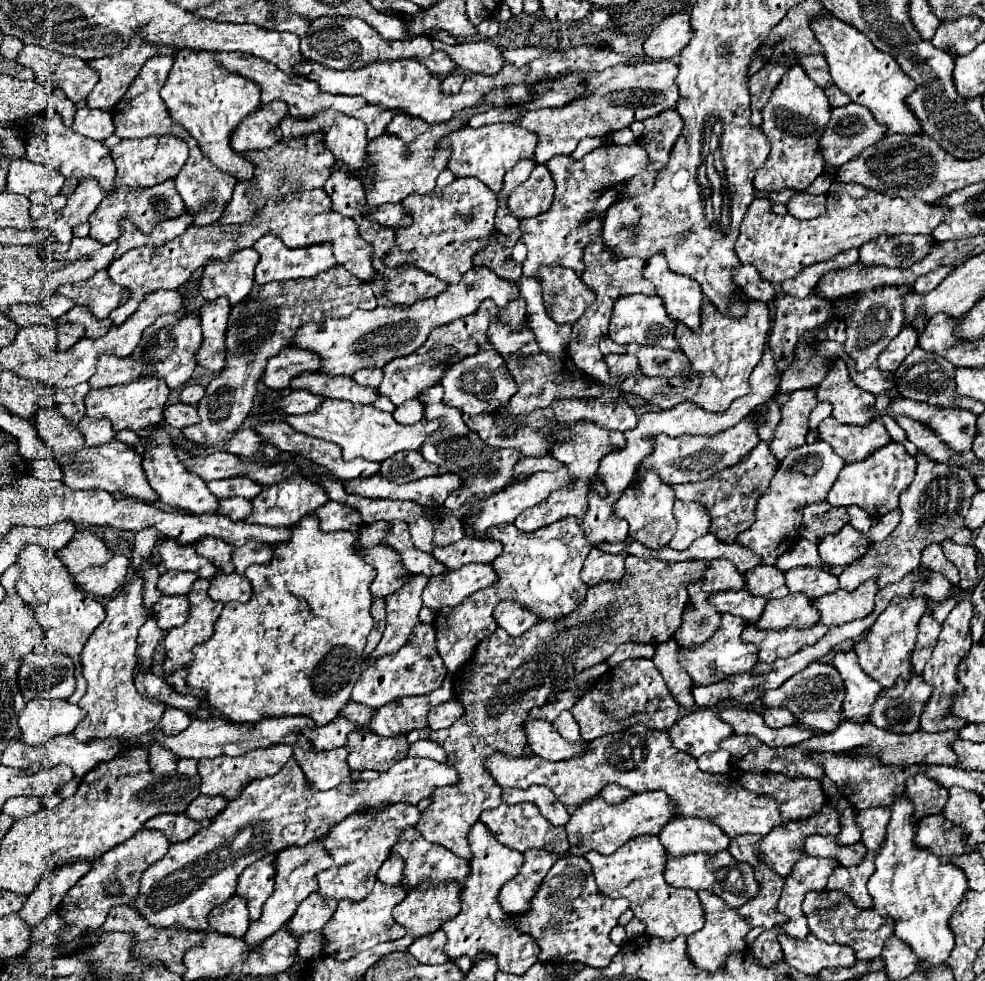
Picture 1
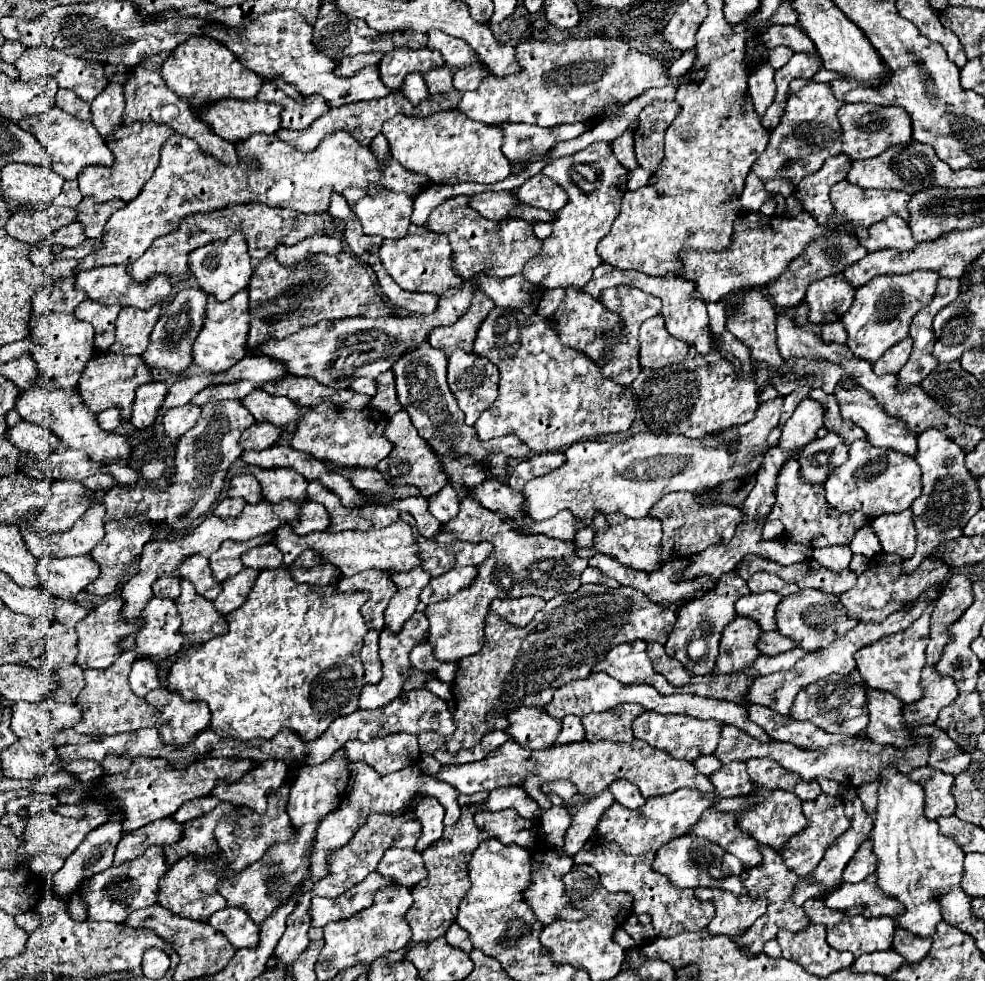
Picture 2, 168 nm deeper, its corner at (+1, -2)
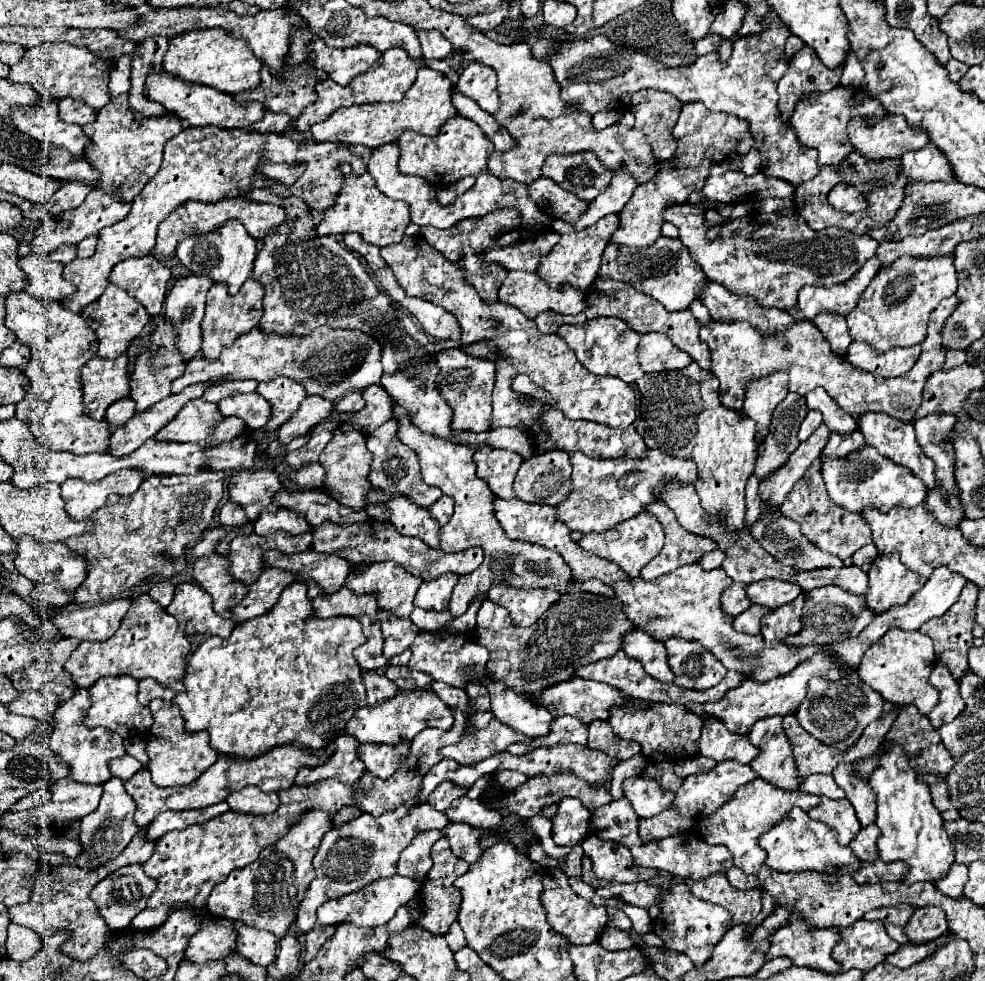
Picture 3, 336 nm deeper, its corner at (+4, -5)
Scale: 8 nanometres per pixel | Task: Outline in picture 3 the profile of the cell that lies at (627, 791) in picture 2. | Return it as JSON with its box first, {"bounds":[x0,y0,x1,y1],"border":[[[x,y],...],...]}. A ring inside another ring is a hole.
{"bounds":[624,777,674,819],"border":[[[632,777],[624,781],[624,795],[632,803],[632,809],[640,819],[654,817],[670,807],[674,801],[674,791],[664,791],[656,779]]]}

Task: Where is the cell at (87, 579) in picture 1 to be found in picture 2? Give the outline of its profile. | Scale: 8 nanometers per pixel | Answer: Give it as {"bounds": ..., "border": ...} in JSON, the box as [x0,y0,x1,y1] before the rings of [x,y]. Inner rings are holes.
{"bounds":[37,556,99,598],"border":[[[91,556],[85,558],[41,558],[37,562],[37,578],[41,588],[57,598],[75,598],[99,576],[97,562]]]}

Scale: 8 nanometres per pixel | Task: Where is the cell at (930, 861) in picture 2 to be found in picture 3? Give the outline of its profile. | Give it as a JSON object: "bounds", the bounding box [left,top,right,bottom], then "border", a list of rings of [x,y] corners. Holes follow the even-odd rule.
{"bounds":[870,739,954,885],"border":[[[884,739],[878,751],[878,767],[870,775],[870,785],[878,795],[878,817],[876,825],[882,831],[878,839],[878,851],[882,861],[904,861],[910,865],[904,883],[912,885],[916,881],[936,881],[946,875],[946,869],[954,863],[954,845],[944,829],[944,819],[932,805],[930,789],[918,779],[918,773],[910,767],[906,751]]]}

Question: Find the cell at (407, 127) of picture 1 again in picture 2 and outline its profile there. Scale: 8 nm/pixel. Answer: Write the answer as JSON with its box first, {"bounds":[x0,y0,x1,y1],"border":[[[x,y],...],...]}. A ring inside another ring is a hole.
{"bounds":[383,110,511,184],"border":[[[457,110],[437,112],[431,116],[395,114],[383,124],[383,136],[389,142],[393,158],[401,162],[401,166],[425,174],[435,184],[491,184],[505,180],[511,174],[511,164],[501,150],[505,138],[503,128],[481,126],[481,122],[469,122],[469,118],[461,118]]]}

